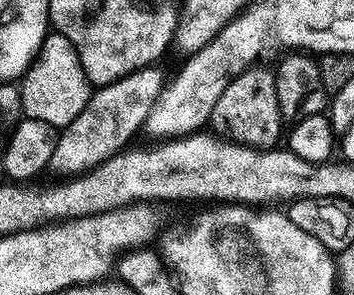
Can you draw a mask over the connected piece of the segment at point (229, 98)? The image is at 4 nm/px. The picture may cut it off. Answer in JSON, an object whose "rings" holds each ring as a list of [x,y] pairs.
{"rings":[[[262,66],[249,67],[232,80],[224,93],[220,93],[220,101],[216,101],[216,109],[212,109],[210,114],[209,126],[215,132],[225,133],[235,143],[259,149],[274,149],[279,146],[278,138],[281,135],[283,138],[284,120],[280,113],[280,101],[276,101],[274,71]]]}

